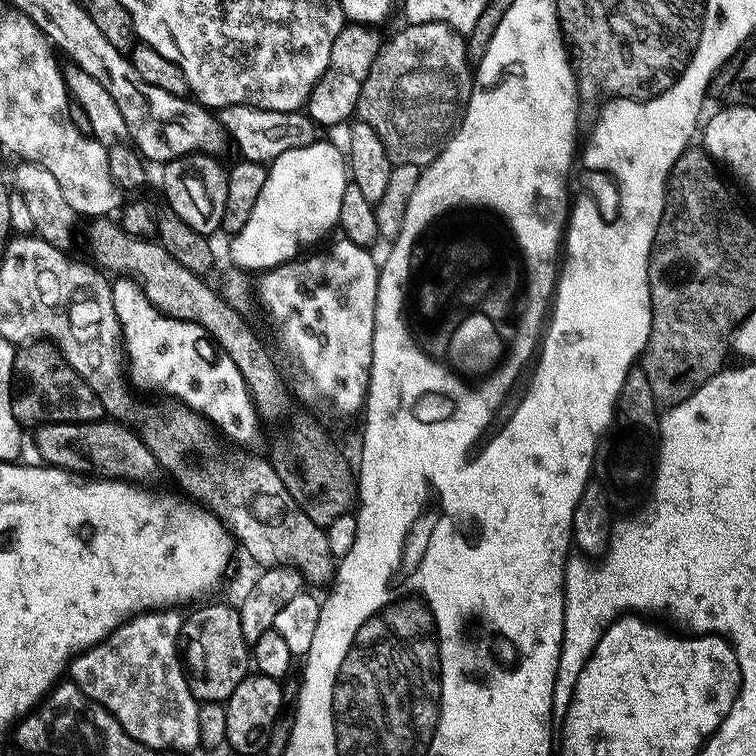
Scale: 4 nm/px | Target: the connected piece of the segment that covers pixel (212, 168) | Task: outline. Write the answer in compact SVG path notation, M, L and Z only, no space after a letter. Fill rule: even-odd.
M193 154L180 156L177 160L169 160L163 165L164 196L163 199L186 225L198 234L207 237L212 232L221 231L222 210L226 210L226 182L228 174L225 165L220 165L215 155Z

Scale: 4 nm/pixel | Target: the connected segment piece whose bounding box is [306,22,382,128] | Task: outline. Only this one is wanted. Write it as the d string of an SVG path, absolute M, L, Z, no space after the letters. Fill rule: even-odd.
M348 22L338 34L338 38L334 38L330 62L320 81L312 87L306 105L308 117L318 126L324 127L325 124L332 128L335 124L343 125L353 119L358 94L362 94L362 82L366 82L366 74L370 74L370 66L382 47L382 36L375 31L378 32L375 27Z

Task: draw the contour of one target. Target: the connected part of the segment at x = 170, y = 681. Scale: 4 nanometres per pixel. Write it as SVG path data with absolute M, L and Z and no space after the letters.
M176 610L141 612L140 615L133 616L131 620L126 621L126 623L121 624L120 627L114 629L104 640L103 644L95 644L94 647L88 648L85 652L81 652L70 664L71 683L77 684L90 699L103 706L106 711L119 722L122 726L122 730L126 730L126 734L130 734L130 738L134 738L138 742L142 742L151 748L159 748L161 753L164 754L168 754L168 752L192 752L201 747L199 740L199 710L201 705L198 703L196 695L188 688L186 669L182 663L182 652L178 647L178 637L182 623L181 613L178 613L179 611Z

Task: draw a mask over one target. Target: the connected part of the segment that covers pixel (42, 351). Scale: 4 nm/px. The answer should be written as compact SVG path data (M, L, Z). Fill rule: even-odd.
M38 338L21 345L15 354L13 372L13 381L18 383L18 391L13 395L11 405L21 427L34 428L47 423L84 421L84 416L80 414L82 404L90 398L93 391L64 359L55 341Z

